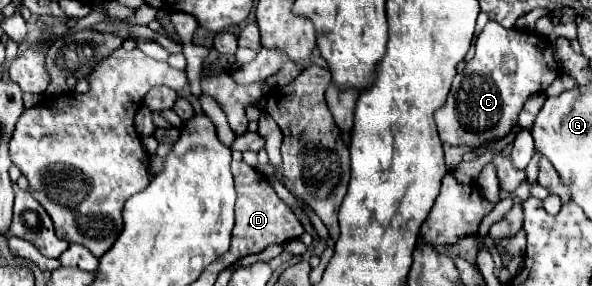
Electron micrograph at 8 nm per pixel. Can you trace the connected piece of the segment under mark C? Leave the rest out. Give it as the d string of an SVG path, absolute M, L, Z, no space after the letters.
M488 22L476 40L474 58L464 66L462 72L456 74L446 104L436 112L436 126L440 132L440 140L450 146L470 146L470 148L482 146L492 140L500 140L508 126L510 130L516 126L518 114L522 112L530 94L544 92L558 78L558 74L560 70L554 60L552 48L540 42L536 34L516 28L506 30L496 22Z

